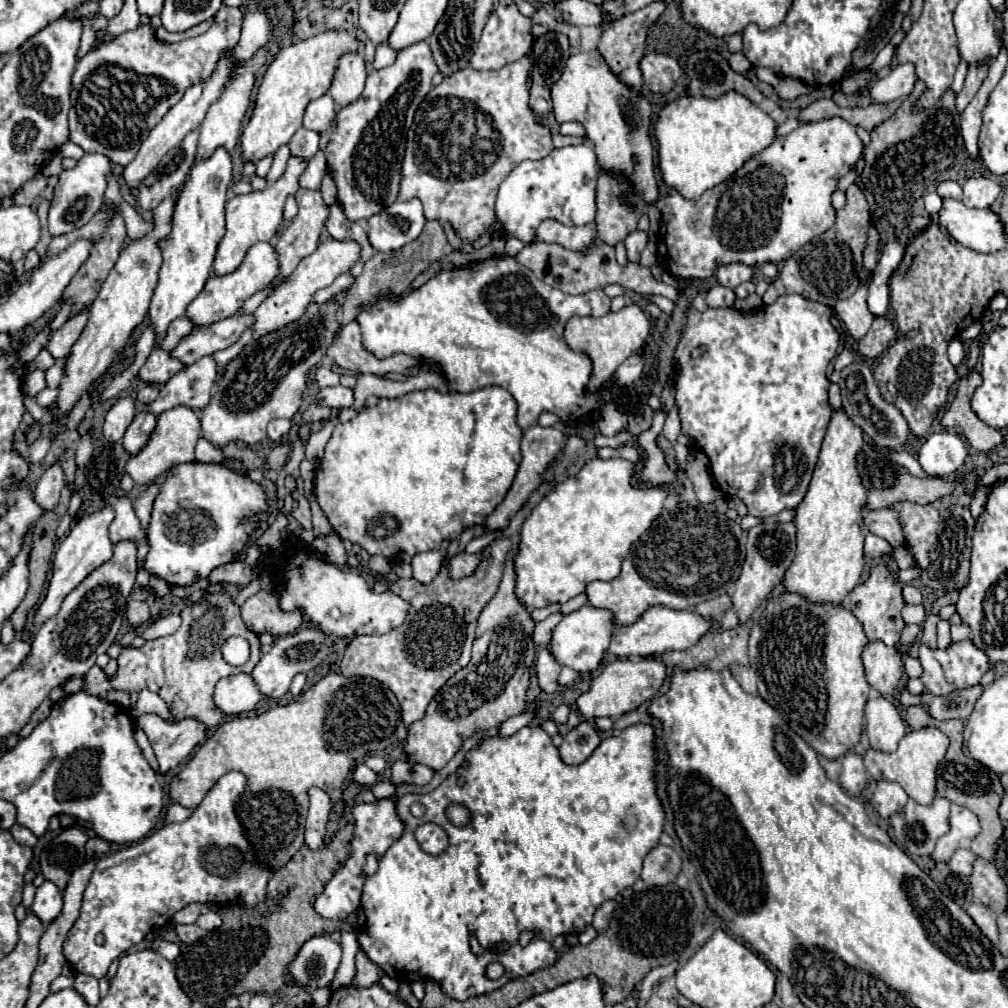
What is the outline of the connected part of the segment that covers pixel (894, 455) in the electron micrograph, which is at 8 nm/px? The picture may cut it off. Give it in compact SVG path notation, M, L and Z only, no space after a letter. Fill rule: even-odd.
M905 450L888 451L886 455L888 455L892 461L896 461L900 466L904 467L911 475L922 478L928 477L917 459Z

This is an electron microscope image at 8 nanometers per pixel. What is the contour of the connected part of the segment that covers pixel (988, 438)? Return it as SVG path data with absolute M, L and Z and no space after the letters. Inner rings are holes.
M970 371L966 377L960 379L956 399L946 409L942 417L942 425L946 429L958 429L974 449L990 451L1004 441L1004 435L998 429L980 421L978 415L972 411L970 399L978 389L978 385L982 385L982 377L978 371Z

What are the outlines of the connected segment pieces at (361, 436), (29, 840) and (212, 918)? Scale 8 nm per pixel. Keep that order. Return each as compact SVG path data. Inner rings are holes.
M486 387L486 389L472 391L472 393L444 393L444 395L436 389L424 389L424 391L412 391L400 399L392 399L392 401L382 399L376 407L364 409L354 419L336 425L336 429L326 445L324 459L320 461L320 465L316 469L316 479L314 479L316 501L320 503L332 529L342 539L348 539L348 541L360 545L370 555L384 555L390 561L410 563L414 555L438 549L438 545L442 541L456 539L468 527L484 523L484 519L494 511L494 507L506 497L506 493L512 487L512 481L514 481L518 465L520 465L520 441L522 441L522 429L516 423L516 401L502 387Z
M14 825L14 829L10 829L10 833L12 833L12 837L14 837L20 845L34 847L34 845L38 843L38 837L36 837L30 829L26 829L26 827L22 827L22 825Z
M208 911L208 913L200 915L196 923L198 923L202 929L212 931L212 929L216 929L216 927L220 927L220 925L222 925L222 917L220 917L220 913L218 913L218 911Z

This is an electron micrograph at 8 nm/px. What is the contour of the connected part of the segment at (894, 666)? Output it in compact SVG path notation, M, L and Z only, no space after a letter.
M868 643L864 649L864 669L868 683L882 693L884 697L894 695L904 673L904 663L900 653L894 647L886 647L884 643Z

